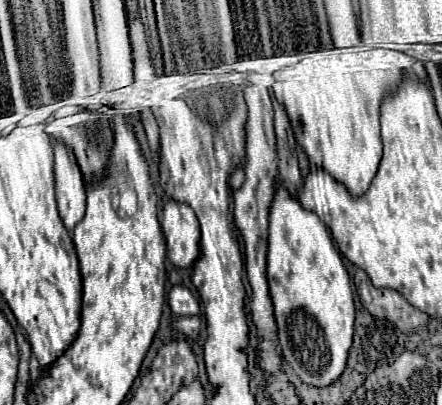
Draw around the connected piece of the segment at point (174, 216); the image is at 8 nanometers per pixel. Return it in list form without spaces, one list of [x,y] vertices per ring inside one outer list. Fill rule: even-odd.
[[[168,201],[162,215],[162,231],[166,237],[168,259],[180,269],[190,269],[198,261],[200,233],[196,213],[178,201]]]

